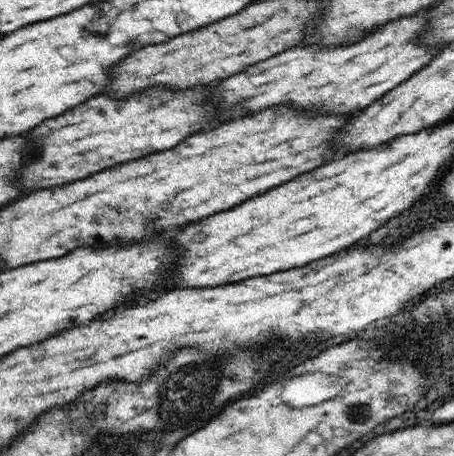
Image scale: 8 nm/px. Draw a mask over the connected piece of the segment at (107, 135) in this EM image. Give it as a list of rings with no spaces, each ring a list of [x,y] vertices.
[[[163,85],[149,87],[129,99],[111,99],[107,95],[93,97],[77,105],[73,113],[53,117],[37,125],[27,137],[33,137],[33,163],[29,161],[19,181],[25,187],[53,187],[71,183],[107,167],[141,159],[149,153],[165,151],[205,129],[215,119],[215,107],[207,101],[207,87],[191,87],[171,91]]]

